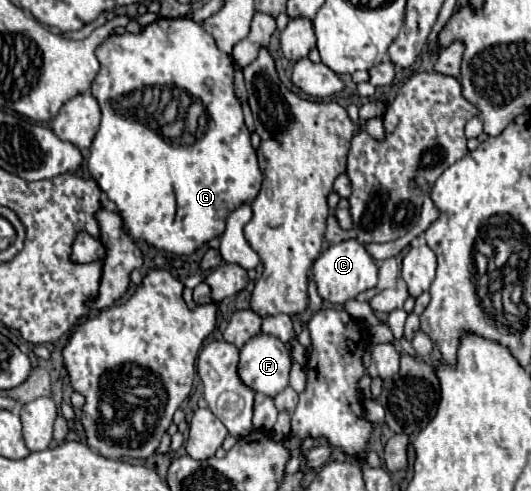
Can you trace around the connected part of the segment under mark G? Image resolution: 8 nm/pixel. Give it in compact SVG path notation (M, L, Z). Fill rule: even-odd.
M157 18L153 24L145 26L139 34L129 34L129 32L111 34L101 46L97 46L95 56L101 64L101 70L99 70L97 78L93 80L93 96L97 98L103 118L101 118L99 132L97 132L93 146L91 146L91 156L87 159L88 170L91 170L91 176L95 178L99 188L107 194L107 198L117 206L119 216L123 218L123 230L131 238L143 240L143 242L147 242L159 250L171 252L171 254L193 254L205 242L223 234L225 220L227 220L229 212L239 208L241 204L251 204L257 198L259 188L261 188L261 180L263 180L263 174L257 166L255 148L251 146L251 140L249 140L249 130L243 122L241 104L233 92L233 72L235 72L233 60L231 60L231 56L221 54L221 50L217 50L217 44L213 42L213 38L205 32L205 28L201 24L197 24L193 20L175 20L175 18ZM173 106L177 112L175 116L171 116Z

